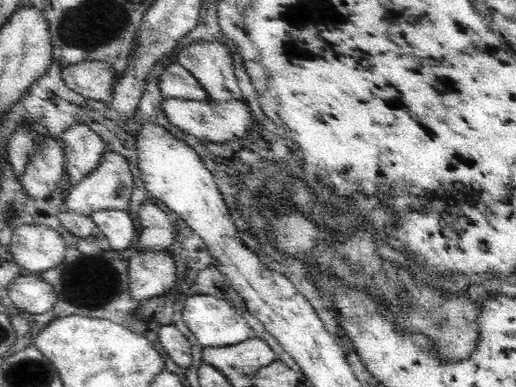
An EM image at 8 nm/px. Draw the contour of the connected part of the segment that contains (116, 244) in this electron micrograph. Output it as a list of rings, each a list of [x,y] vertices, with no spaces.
[[[116,208],[100,209],[92,213],[92,220],[116,251],[129,250],[134,238],[134,221],[125,211]]]

